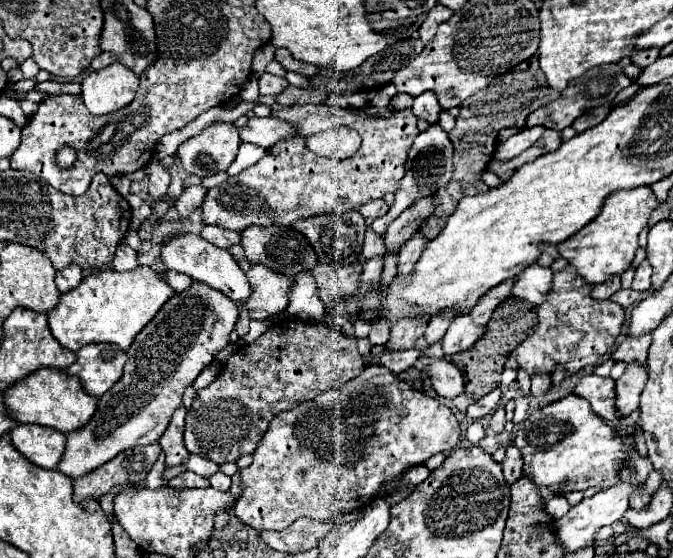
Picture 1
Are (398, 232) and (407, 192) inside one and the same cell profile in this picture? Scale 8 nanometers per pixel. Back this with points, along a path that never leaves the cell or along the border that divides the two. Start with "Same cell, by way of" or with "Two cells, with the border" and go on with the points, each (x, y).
Two cells, with the border (383, 235), (386, 233), (388, 226), (404, 210), (412, 207), (417, 199), (425, 198), (425, 195), (434, 196)

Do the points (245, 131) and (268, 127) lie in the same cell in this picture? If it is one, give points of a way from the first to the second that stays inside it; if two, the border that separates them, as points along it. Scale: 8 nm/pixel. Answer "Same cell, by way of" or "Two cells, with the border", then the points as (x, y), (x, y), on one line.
Same cell, by way of (265, 130)

